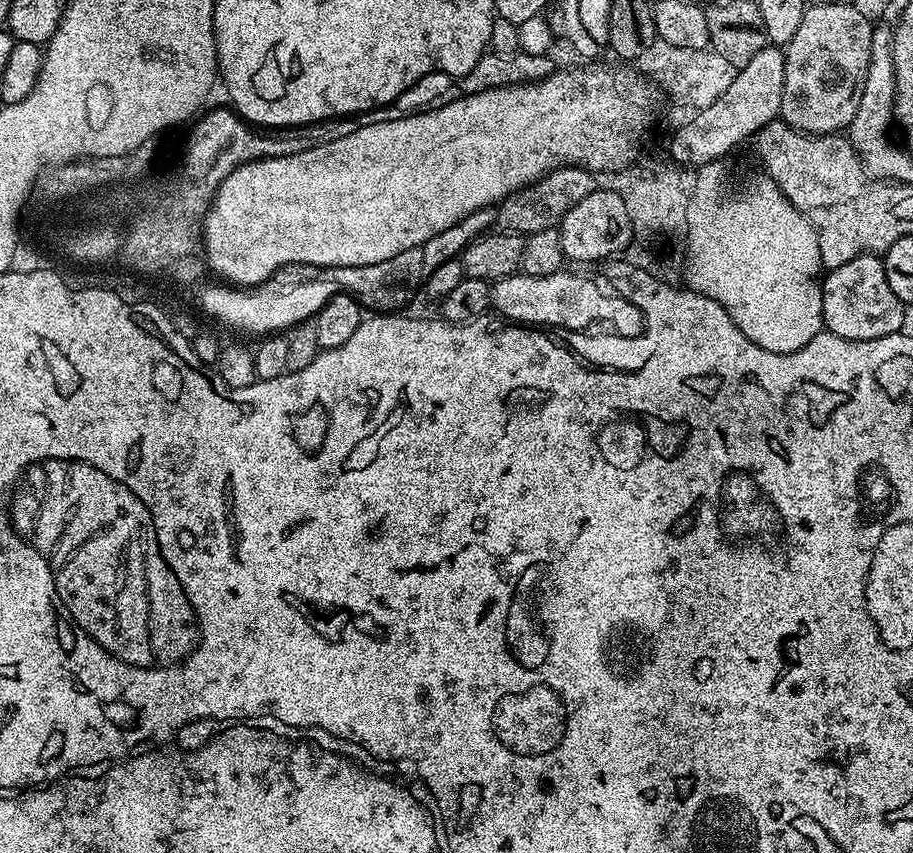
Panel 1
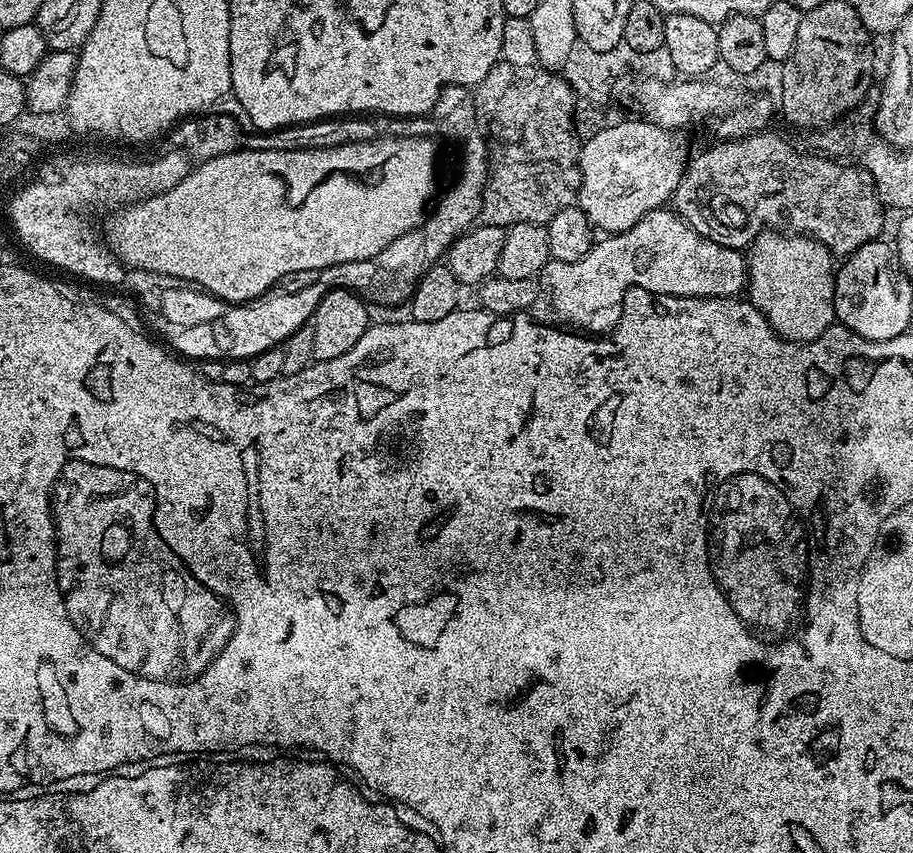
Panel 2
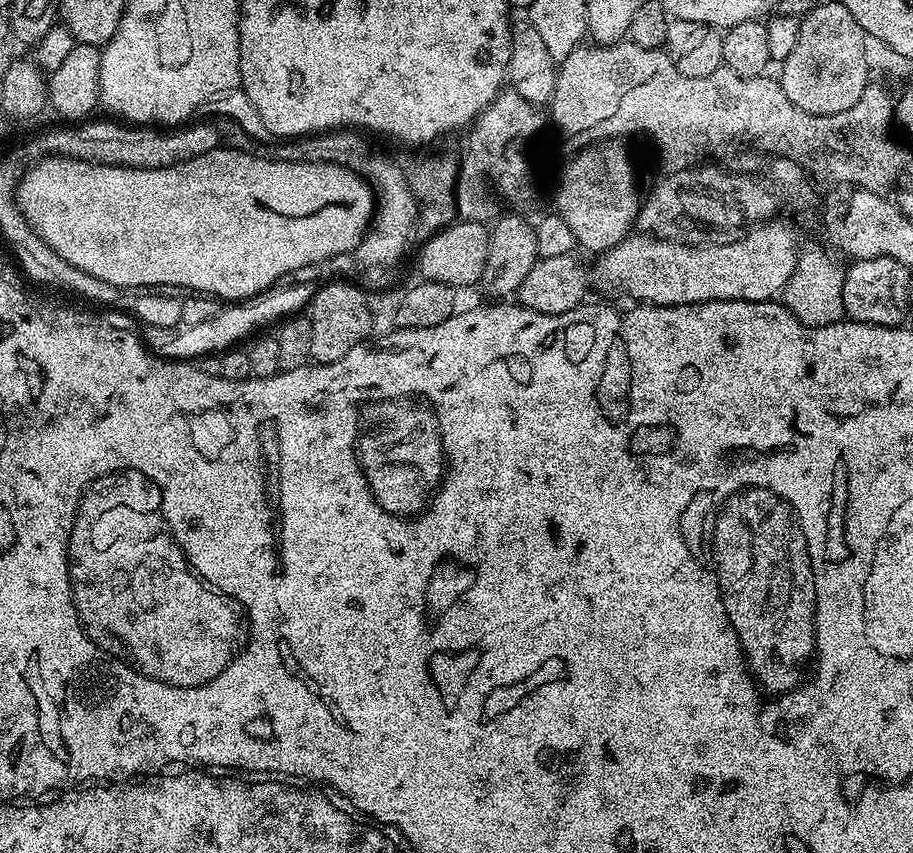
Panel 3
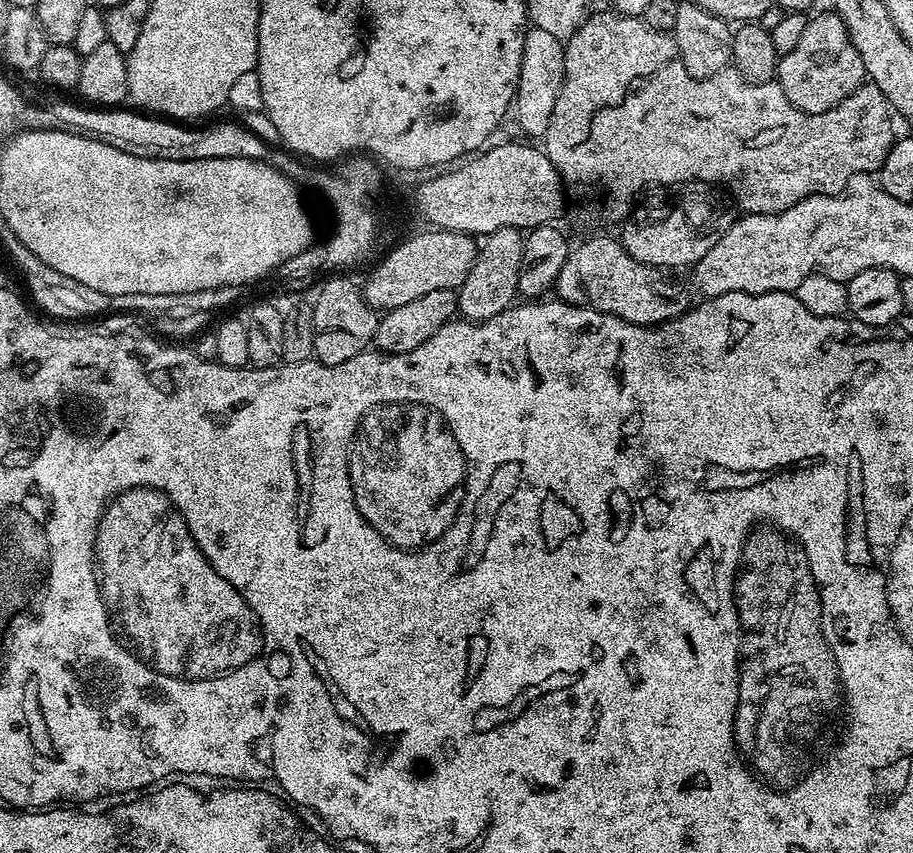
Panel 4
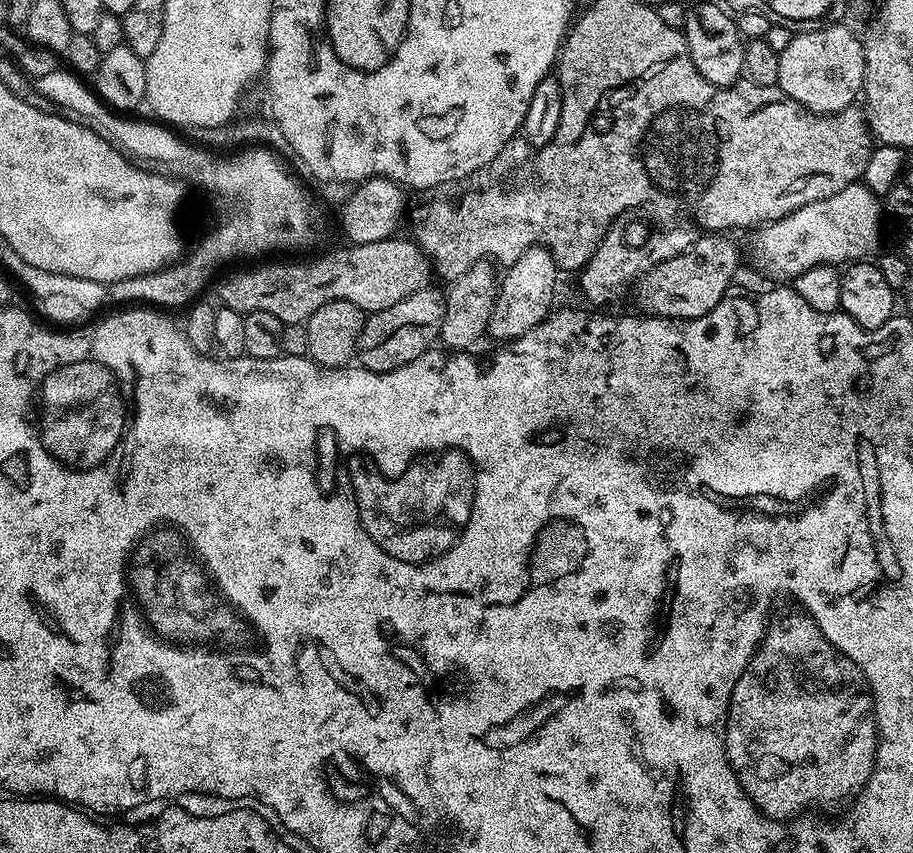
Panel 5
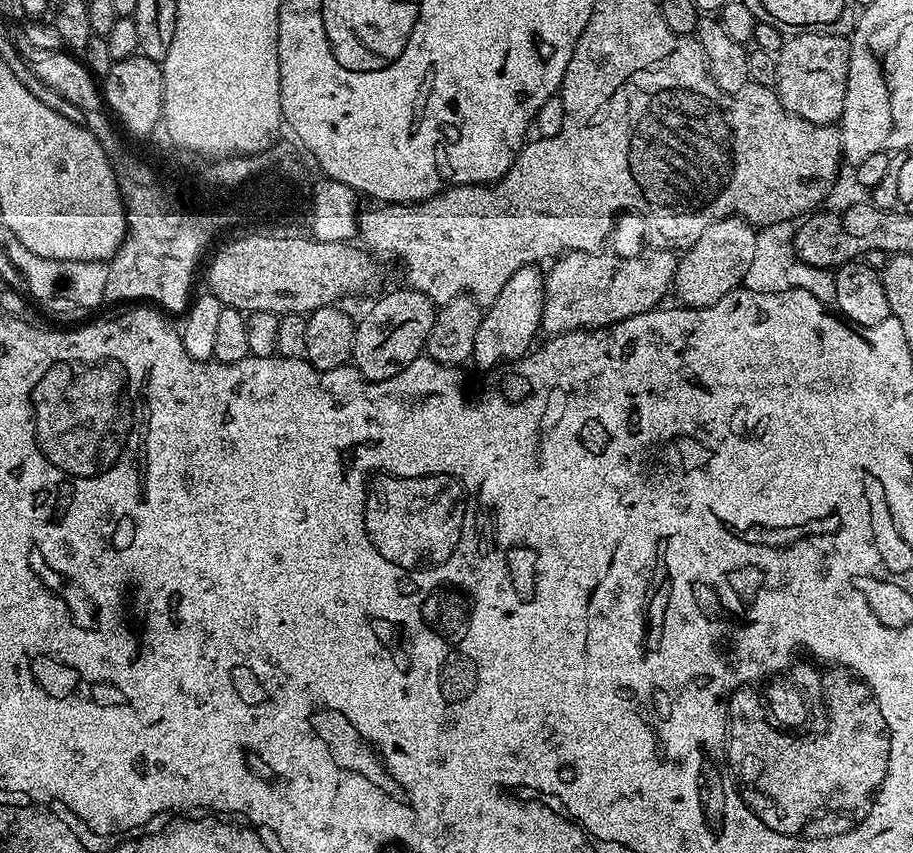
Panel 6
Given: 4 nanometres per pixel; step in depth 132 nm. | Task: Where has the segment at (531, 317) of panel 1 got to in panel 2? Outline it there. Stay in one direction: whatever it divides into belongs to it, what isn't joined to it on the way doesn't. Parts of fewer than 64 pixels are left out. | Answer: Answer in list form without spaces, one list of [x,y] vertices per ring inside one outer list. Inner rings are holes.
[[[667,207],[655,208],[650,210],[638,222],[634,222],[634,226],[630,226],[630,230],[625,232],[618,232],[615,234],[605,235],[603,238],[597,239],[592,245],[592,249],[586,253],[582,258],[578,258],[578,262],[558,262],[554,259],[549,259],[548,264],[544,267],[542,273],[542,288],[546,293],[546,300],[552,303],[552,308],[564,320],[569,320],[569,325],[575,326],[577,329],[583,330],[588,334],[608,334],[615,328],[618,321],[620,321],[620,310],[624,307],[624,296],[629,288],[641,288],[647,292],[654,294],[666,294],[667,296],[694,296],[703,298],[705,296],[734,296],[739,297],[745,291],[746,281],[748,279],[748,265],[746,263],[746,256],[743,251],[734,248],[723,248],[718,242],[710,242],[710,238],[706,238],[702,234],[698,234],[686,223],[681,216],[676,215],[675,211],[669,210]]]

